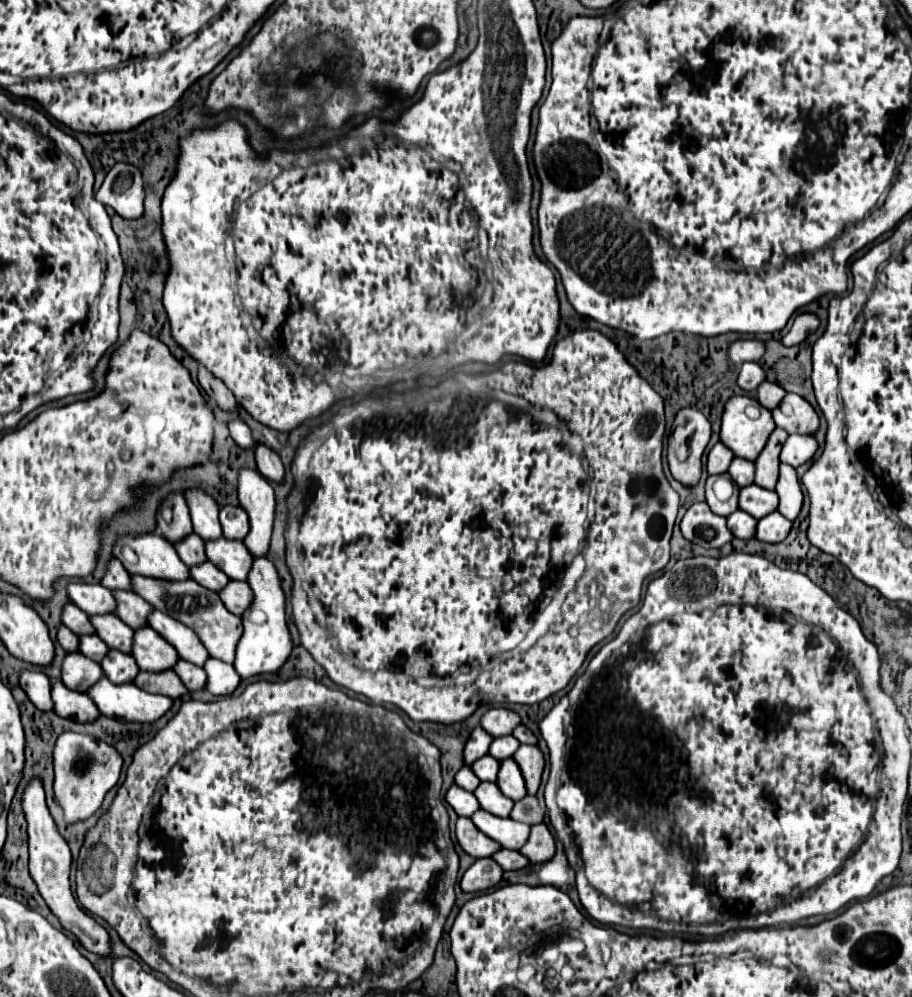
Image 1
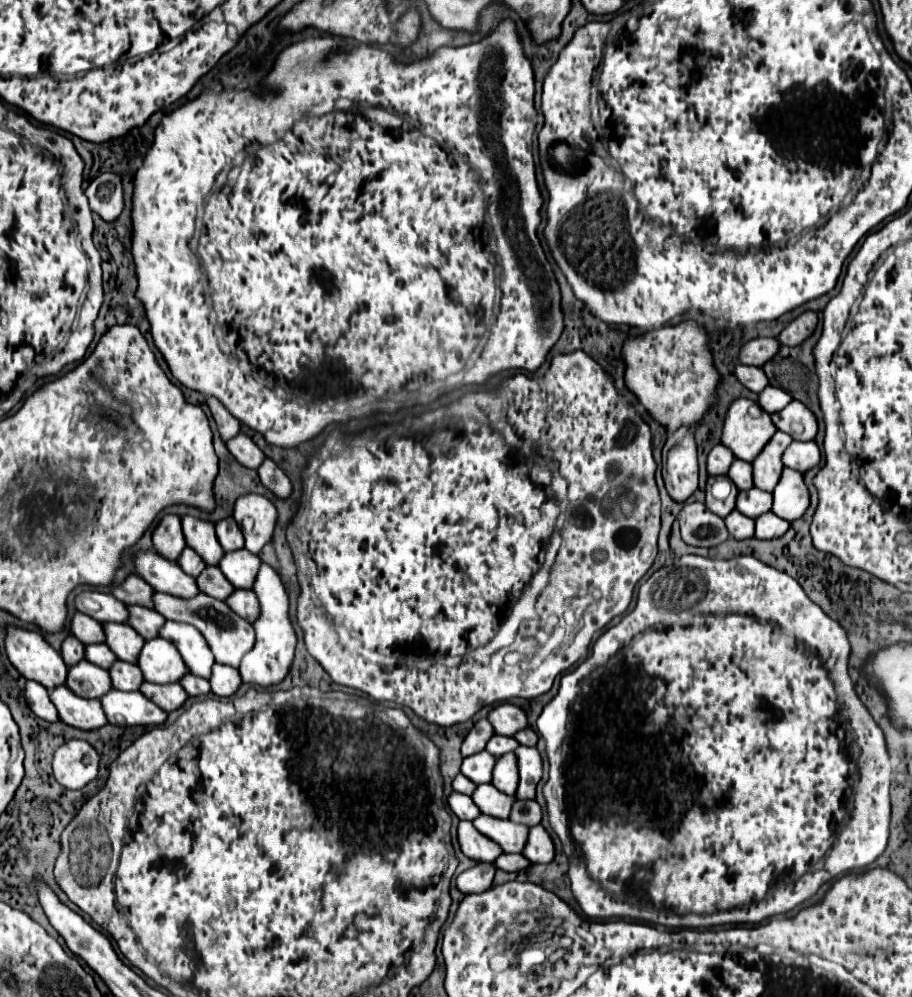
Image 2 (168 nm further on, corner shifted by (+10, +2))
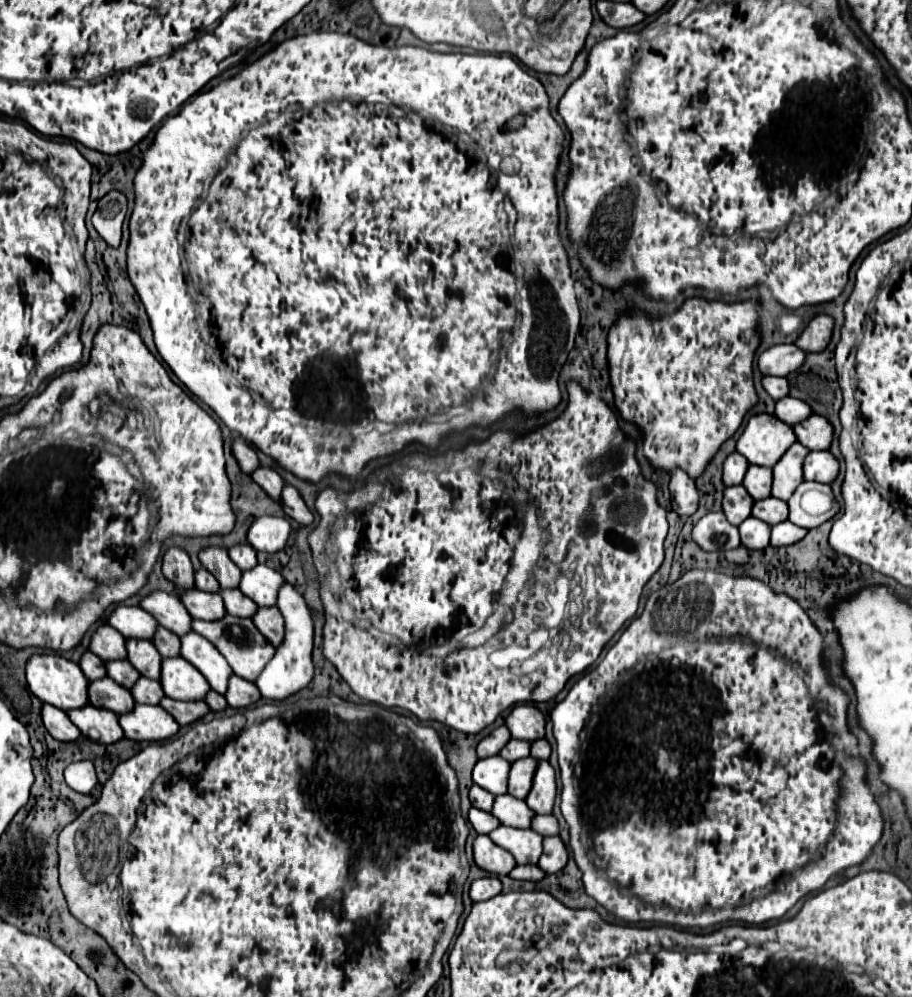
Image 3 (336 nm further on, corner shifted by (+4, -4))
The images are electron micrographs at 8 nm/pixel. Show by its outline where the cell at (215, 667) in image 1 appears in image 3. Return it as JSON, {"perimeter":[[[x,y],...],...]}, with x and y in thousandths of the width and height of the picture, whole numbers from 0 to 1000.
{"perimeter":[[[254,677],[252,679],[252,685],[250,685],[250,693],[248,693],[248,703],[252,709],[257,711],[268,711],[268,709],[274,709],[279,705],[285,703],[285,695],[283,695],[283,689],[274,683],[268,683],[263,681],[261,677]]]}

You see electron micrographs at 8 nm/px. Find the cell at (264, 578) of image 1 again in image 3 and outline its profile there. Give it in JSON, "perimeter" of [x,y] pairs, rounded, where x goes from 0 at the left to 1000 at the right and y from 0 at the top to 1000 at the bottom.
{"perimeter":[[[314,585],[307,591],[305,611],[309,613],[311,623],[314,623],[314,639],[311,639],[311,645],[303,651],[300,661],[289,669],[289,673],[281,681],[281,687],[283,687],[285,695],[287,695],[287,699],[300,701],[300,703],[309,703],[309,701],[327,695],[344,679],[344,663],[342,663],[344,625],[342,625],[342,617],[340,617],[340,611],[338,611],[333,599],[318,585]]]}

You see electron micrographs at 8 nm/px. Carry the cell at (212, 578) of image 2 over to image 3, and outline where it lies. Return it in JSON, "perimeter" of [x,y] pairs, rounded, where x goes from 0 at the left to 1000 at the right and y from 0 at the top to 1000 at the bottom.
{"perimeter":[[[246,591],[241,593],[241,597],[252,617],[279,619],[279,615],[283,613],[283,607],[279,607],[279,603],[274,603],[268,595],[263,595],[263,591]]]}

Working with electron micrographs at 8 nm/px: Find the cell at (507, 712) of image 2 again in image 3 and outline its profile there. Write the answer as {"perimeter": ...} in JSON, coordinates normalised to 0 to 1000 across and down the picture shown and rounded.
{"perimeter":[[[568,707],[555,721],[555,729],[559,731],[564,741],[586,743],[594,741],[599,735],[599,721],[592,711],[586,707]]]}

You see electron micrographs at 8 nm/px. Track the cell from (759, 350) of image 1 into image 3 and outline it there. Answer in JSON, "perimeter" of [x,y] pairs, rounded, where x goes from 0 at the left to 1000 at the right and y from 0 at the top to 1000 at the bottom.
{"perimeter":[[[849,346],[833,356],[831,368],[836,376],[862,378],[871,374],[871,370],[877,370],[882,360],[884,360],[884,352],[879,352],[873,346]]]}

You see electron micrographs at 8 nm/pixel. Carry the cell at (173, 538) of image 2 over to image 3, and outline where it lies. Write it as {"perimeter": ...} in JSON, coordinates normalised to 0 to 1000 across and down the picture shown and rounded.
{"perimeter":[[[186,549],[178,563],[178,573],[184,583],[191,585],[193,591],[211,591],[213,589],[213,571],[204,553],[195,549]]]}

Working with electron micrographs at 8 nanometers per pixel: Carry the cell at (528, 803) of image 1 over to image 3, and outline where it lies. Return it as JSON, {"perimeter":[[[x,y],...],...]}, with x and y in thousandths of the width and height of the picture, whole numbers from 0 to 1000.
{"perimeter":[[[588,817],[583,821],[583,831],[592,838],[612,838],[612,823],[607,817]]]}

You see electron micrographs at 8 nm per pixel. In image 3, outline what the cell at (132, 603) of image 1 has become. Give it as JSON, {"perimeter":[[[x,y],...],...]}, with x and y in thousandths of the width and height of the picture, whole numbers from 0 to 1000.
{"perimeter":[[[173,629],[167,645],[171,647],[171,651],[175,653],[175,657],[182,661],[182,659],[195,659],[195,647],[197,647],[197,639],[191,637],[189,633],[180,631],[180,629]]]}

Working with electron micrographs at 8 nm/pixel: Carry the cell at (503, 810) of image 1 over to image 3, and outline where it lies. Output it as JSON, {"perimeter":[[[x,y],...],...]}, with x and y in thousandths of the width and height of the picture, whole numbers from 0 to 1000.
{"perimeter":[[[546,797],[542,803],[542,811],[539,817],[557,829],[570,829],[570,831],[579,831],[583,819],[588,817],[586,813],[579,811],[579,807],[572,801],[566,801],[561,797]]]}

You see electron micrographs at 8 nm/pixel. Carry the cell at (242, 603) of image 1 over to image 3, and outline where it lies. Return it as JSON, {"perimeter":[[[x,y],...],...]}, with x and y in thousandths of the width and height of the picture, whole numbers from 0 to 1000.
{"perimeter":[[[303,609],[283,611],[283,615],[276,619],[276,623],[283,629],[283,633],[287,633],[300,649],[305,645],[309,645],[309,639],[311,639],[311,619],[309,619],[309,615]]]}

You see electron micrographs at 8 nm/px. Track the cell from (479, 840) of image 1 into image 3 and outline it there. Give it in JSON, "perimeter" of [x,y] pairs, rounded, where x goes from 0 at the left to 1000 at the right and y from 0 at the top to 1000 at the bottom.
{"perimeter":[[[524,838],[520,844],[520,864],[526,872],[539,876],[539,878],[557,878],[559,872],[564,872],[566,864],[564,860],[546,850],[535,838]]]}

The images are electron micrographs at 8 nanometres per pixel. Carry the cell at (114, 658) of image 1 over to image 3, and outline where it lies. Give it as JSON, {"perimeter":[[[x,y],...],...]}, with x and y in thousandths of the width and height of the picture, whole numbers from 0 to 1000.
{"perimeter":[[[154,679],[149,683],[149,687],[143,691],[149,705],[162,705],[162,707],[173,707],[175,701],[180,699],[178,695],[178,687],[173,687],[173,683],[169,681],[160,681],[160,679]]]}

